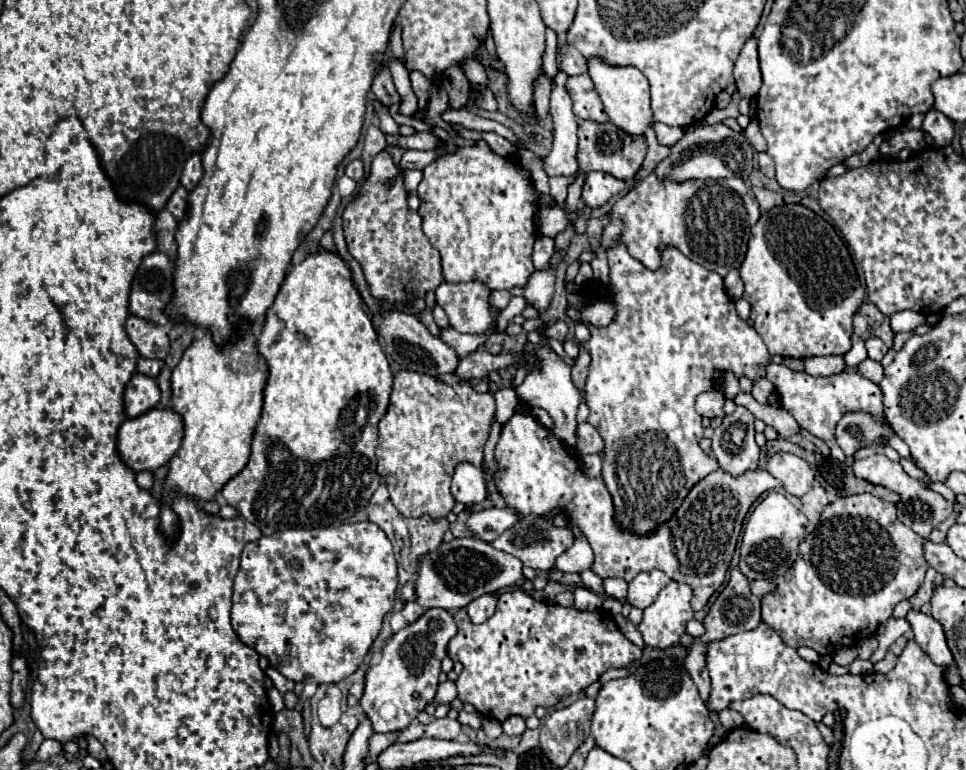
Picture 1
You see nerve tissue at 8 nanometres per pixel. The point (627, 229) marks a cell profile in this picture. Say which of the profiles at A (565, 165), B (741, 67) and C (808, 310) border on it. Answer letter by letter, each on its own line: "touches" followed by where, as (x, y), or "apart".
A: apart
B: apart
C: touches (748, 240)

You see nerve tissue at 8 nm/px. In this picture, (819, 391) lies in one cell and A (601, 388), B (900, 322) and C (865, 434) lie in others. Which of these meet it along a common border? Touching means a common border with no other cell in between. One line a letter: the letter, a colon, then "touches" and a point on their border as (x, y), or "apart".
A: touches (766, 369)
B: apart
C: touches (847, 413)

